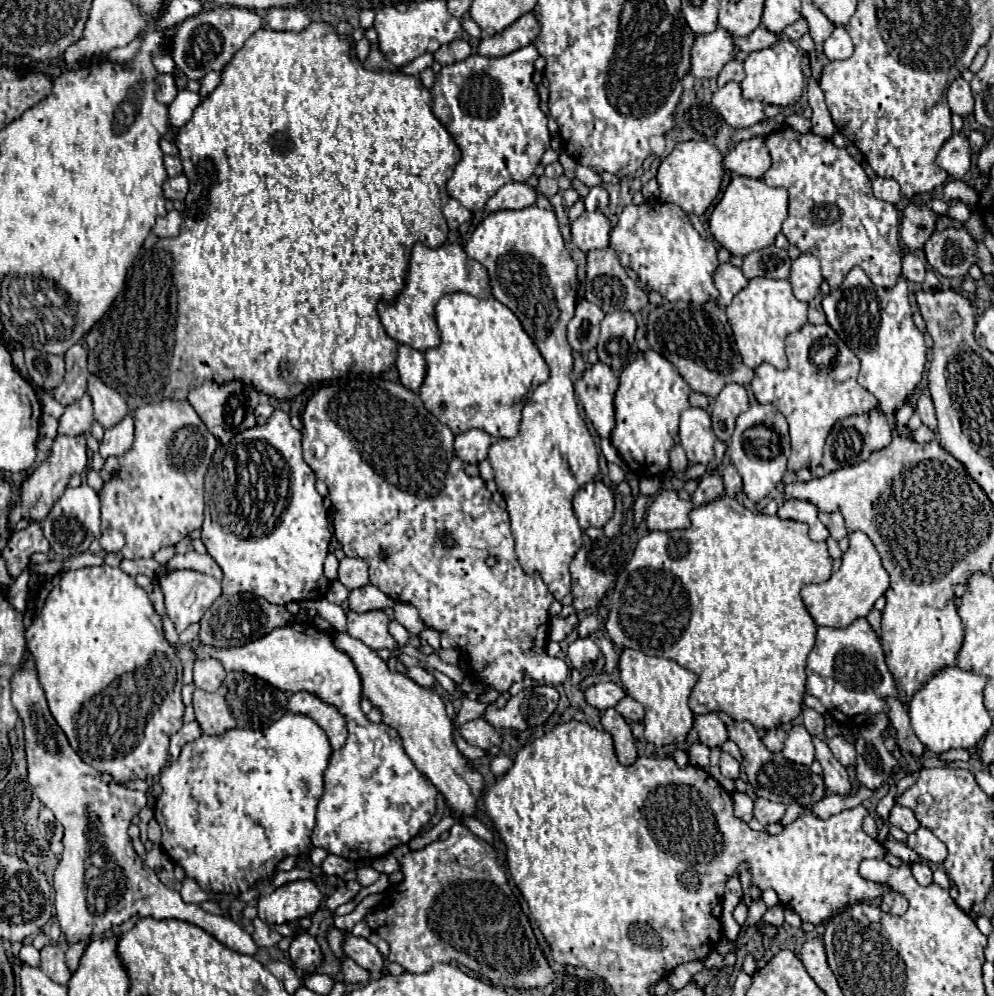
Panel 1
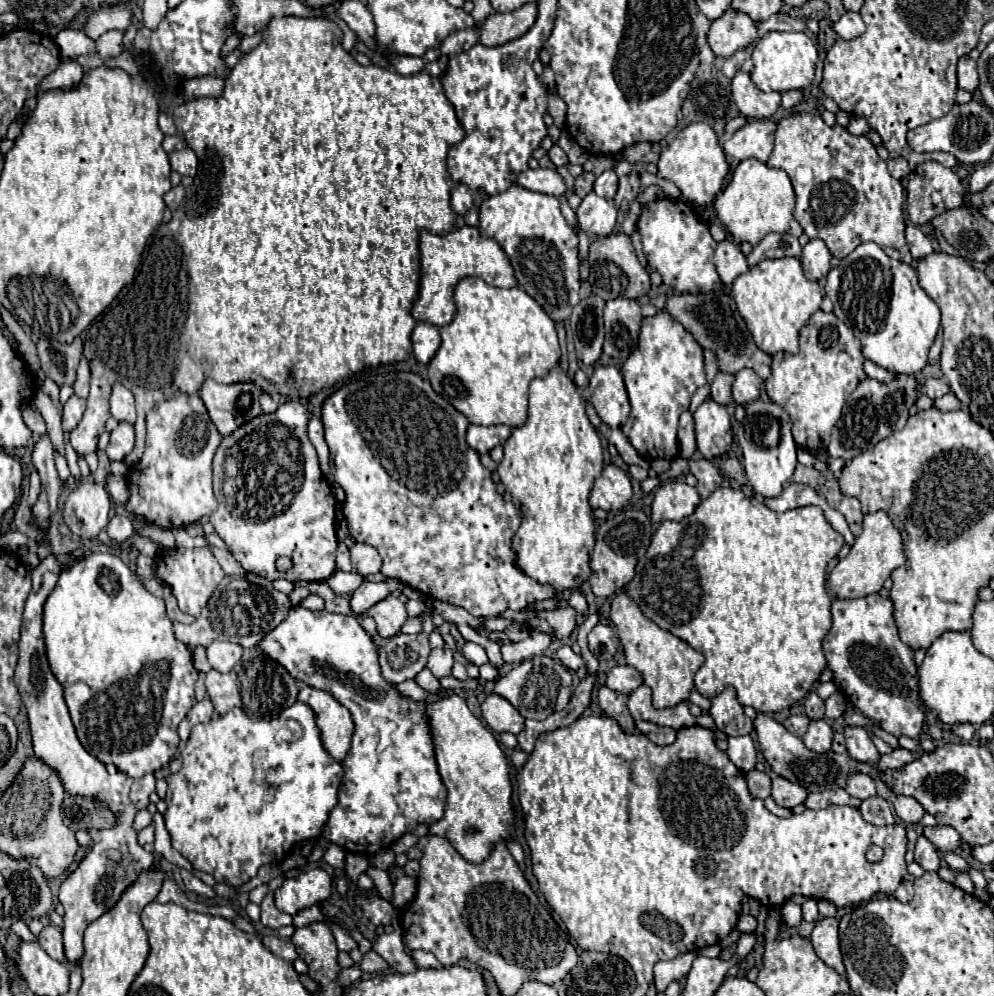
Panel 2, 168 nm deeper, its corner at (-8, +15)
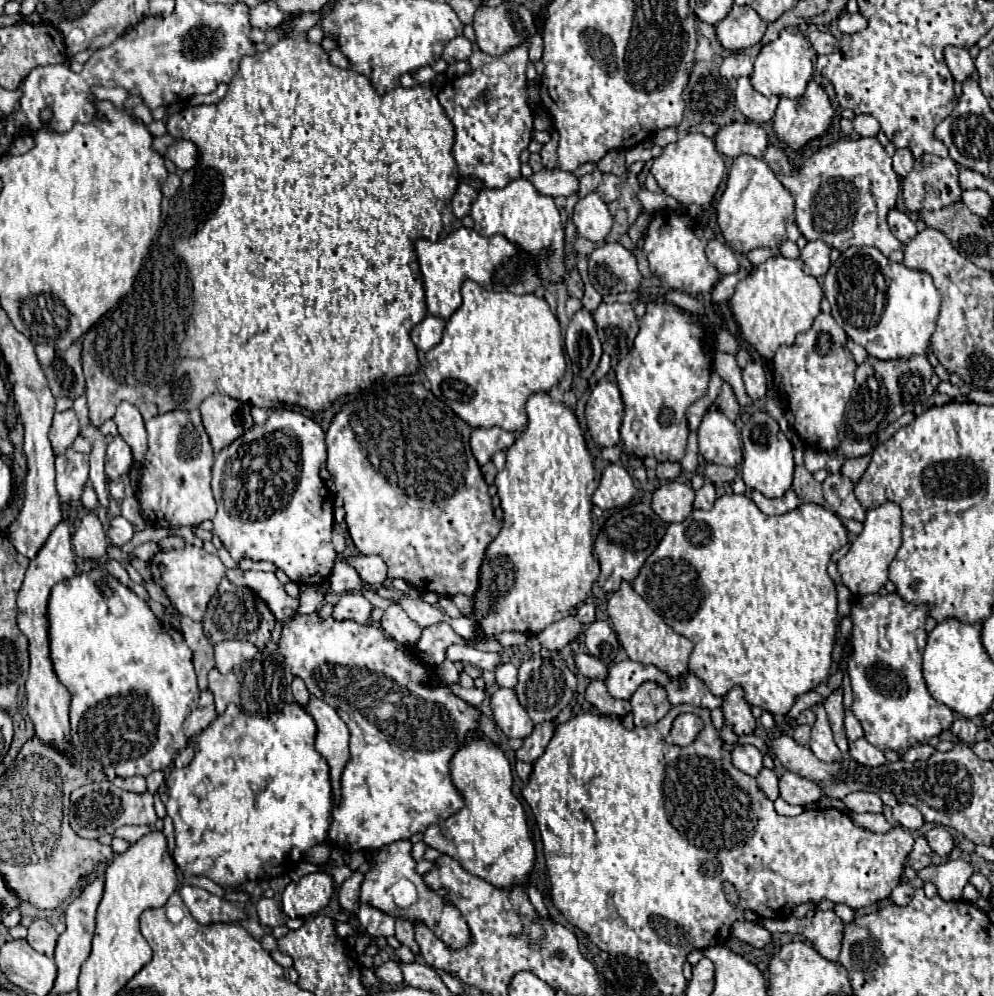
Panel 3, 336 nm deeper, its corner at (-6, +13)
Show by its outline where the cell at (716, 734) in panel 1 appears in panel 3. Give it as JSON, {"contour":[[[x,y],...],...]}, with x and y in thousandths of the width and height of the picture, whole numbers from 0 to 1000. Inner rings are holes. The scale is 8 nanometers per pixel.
{"contour":[[[744,689],[736,691],[728,699],[726,715],[728,715],[728,727],[732,731],[736,731],[742,739],[748,739],[748,737],[757,737],[759,735],[761,723],[759,723],[757,715],[755,715],[755,709],[748,703],[748,693]]]}

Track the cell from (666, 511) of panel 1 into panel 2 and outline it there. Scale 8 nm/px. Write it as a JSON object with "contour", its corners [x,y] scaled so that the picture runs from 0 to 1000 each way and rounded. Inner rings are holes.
{"contour":[[[676,482],[672,486],[666,486],[656,504],[656,522],[668,524],[668,522],[686,522],[698,514],[698,510],[704,506],[704,498],[700,490],[692,488],[690,484]]]}

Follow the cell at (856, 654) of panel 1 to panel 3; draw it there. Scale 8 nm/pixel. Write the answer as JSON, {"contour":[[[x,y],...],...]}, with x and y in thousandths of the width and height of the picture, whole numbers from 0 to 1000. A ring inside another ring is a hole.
{"contour":[[[873,596],[865,598],[855,612],[857,637],[855,637],[855,659],[853,659],[853,679],[857,689],[857,715],[869,731],[869,741],[885,753],[911,755],[915,749],[930,747],[934,741],[944,739],[948,733],[956,731],[960,725],[960,715],[936,701],[932,685],[928,681],[928,653],[932,649],[932,608],[918,608],[909,604],[903,596]]]}

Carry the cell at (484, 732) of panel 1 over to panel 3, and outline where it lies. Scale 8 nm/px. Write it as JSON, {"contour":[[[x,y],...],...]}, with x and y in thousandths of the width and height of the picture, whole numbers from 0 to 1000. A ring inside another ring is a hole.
{"contour":[[[501,691],[493,701],[493,713],[497,717],[499,729],[511,739],[511,741],[529,741],[537,727],[529,713],[521,707],[521,701],[517,693],[513,691]]]}

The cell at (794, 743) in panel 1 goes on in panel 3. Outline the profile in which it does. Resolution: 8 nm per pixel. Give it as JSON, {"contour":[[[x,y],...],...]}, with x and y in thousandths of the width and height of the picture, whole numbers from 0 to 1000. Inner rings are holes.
{"contour":[[[819,709],[821,713],[821,727],[817,729],[817,739],[815,739],[815,753],[819,755],[821,761],[829,763],[829,765],[841,765],[847,761],[847,755],[843,753],[839,741],[837,741],[837,733],[833,727],[833,719],[829,709]]]}

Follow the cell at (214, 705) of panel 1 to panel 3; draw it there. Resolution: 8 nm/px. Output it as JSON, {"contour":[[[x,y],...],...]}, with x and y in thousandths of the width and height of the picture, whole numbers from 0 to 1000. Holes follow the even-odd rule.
{"contour":[[[217,671],[211,673],[209,677],[209,693],[215,697],[215,705],[217,705],[217,715],[223,717],[223,713],[235,705],[239,707],[241,705],[241,685],[237,681],[235,675],[229,675],[229,677],[221,677]]]}

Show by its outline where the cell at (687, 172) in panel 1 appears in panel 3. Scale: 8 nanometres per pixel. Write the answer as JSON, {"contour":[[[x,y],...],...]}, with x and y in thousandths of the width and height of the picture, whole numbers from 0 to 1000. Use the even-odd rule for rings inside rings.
{"contour":[[[692,133],[682,143],[672,145],[666,151],[666,155],[658,161],[654,173],[658,175],[662,187],[670,195],[678,197],[684,205],[688,205],[688,207],[692,207],[692,205],[714,207],[718,201],[718,195],[730,175],[730,167],[728,167],[724,153],[720,151],[716,139],[712,139],[708,135]]]}

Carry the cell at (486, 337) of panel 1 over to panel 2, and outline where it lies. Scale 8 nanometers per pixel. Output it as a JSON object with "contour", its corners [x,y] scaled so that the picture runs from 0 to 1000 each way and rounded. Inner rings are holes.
{"contour":[[[471,277],[461,283],[457,301],[461,315],[453,325],[443,329],[445,345],[431,365],[431,382],[435,390],[447,398],[447,402],[451,402],[461,414],[465,414],[473,426],[509,426],[513,430],[525,428],[531,418],[533,382],[549,378],[565,357],[557,321],[523,287],[511,291],[497,289],[479,277]]]}

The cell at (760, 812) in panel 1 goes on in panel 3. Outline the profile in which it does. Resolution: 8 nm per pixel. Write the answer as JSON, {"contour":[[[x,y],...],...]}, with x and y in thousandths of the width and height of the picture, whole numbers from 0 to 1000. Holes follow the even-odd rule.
{"contour":[[[789,775],[789,779],[785,781],[785,799],[793,807],[815,809],[825,803],[827,793],[819,785],[811,783],[799,775]]]}

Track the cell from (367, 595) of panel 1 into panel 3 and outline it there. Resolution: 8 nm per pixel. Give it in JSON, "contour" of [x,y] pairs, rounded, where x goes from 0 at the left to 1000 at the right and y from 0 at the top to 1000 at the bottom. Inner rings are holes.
{"contour":[[[350,594],[342,598],[334,618],[340,622],[356,622],[356,624],[368,627],[372,620],[372,614],[374,614],[374,606],[362,594]]]}

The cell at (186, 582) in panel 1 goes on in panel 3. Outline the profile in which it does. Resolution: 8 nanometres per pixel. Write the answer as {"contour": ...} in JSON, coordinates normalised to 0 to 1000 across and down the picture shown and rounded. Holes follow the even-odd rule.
{"contour":[[[187,548],[181,552],[169,552],[169,554],[161,552],[153,562],[155,562],[153,568],[159,570],[155,582],[163,588],[163,592],[171,600],[171,604],[179,610],[181,616],[191,618],[193,622],[201,624],[207,614],[207,608],[209,608],[211,600],[215,598],[215,592],[219,592],[219,586],[227,572],[225,566],[221,564],[221,560],[217,556],[209,556],[203,550]]]}

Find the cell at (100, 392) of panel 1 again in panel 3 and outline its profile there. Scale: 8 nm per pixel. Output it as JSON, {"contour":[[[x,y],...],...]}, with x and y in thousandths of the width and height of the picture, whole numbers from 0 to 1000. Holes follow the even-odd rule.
{"contour":[[[123,404],[115,416],[115,424],[119,428],[119,436],[131,446],[135,462],[143,464],[147,456],[147,432],[139,410],[131,404]]]}

